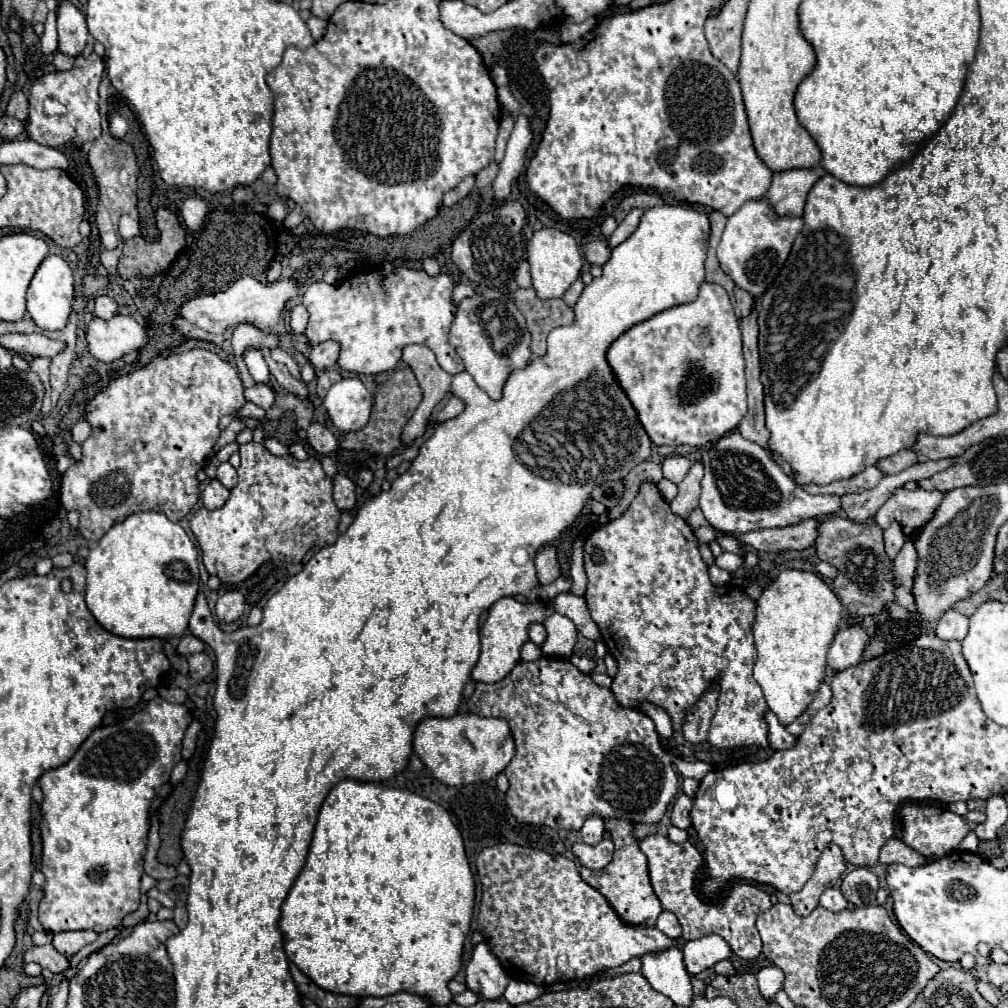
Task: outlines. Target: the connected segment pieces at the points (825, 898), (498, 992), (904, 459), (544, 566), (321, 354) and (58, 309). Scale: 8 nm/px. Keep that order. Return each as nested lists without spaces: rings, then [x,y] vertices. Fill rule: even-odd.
[[[827,888],[823,894],[821,894],[821,906],[831,910],[831,912],[841,912],[847,908],[847,900],[843,898],[841,890],[839,888]]]
[[[479,942],[467,964],[467,988],[485,1000],[497,1000],[503,996],[507,984],[509,978],[501,968],[497,956],[485,942]]]
[[[899,450],[893,456],[887,456],[883,460],[879,460],[875,466],[883,472],[883,474],[899,474],[905,468],[913,466],[917,462],[917,454],[913,450]]]
[[[543,546],[535,554],[535,568],[537,568],[539,584],[543,584],[543,586],[553,584],[561,574],[559,564],[557,564],[557,550],[553,546]]]
[[[329,340],[329,342],[323,342],[323,344],[319,344],[319,346],[315,346],[311,350],[309,362],[317,370],[327,370],[327,368],[333,368],[335,366],[337,356],[339,356],[339,344]]]
[[[49,254],[37,268],[27,290],[27,312],[41,330],[61,330],[67,324],[73,302],[73,272],[57,254]]]

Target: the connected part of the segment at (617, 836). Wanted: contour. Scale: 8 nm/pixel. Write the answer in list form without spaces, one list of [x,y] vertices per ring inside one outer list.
[[[607,818],[605,832],[611,836],[611,840],[615,844],[615,854],[613,854],[611,864],[607,864],[607,868],[603,868],[603,870],[581,868],[581,878],[589,886],[599,890],[625,922],[653,926],[657,916],[663,912],[663,908],[661,908],[659,898],[653,892],[653,886],[651,886],[651,880],[649,880],[647,858],[643,856],[641,848],[639,848],[639,842],[637,842],[637,838],[633,834],[633,824],[629,820]]]

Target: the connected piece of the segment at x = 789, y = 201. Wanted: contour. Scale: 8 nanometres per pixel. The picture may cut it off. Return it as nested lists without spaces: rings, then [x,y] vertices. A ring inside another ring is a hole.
[[[795,168],[777,172],[767,192],[767,202],[779,216],[801,216],[811,186],[825,174],[823,168]]]

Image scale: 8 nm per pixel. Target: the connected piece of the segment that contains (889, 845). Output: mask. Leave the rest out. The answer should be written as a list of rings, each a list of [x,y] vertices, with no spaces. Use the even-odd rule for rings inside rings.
[[[891,838],[883,844],[881,854],[879,854],[879,862],[881,864],[905,864],[905,866],[921,866],[927,862],[927,858],[923,858],[921,854],[913,852],[909,846],[905,846],[899,838]]]

